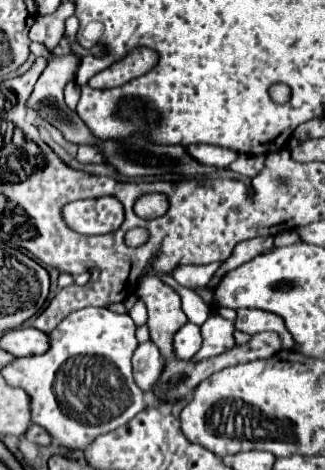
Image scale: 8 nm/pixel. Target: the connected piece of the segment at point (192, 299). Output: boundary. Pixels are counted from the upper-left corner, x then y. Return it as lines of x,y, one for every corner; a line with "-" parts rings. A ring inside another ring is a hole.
155,273
155,275
183,297
183,311
187,319
201,327
203,321
207,321
207,317
211,315
211,307
195,291
179,285
171,275
165,273

